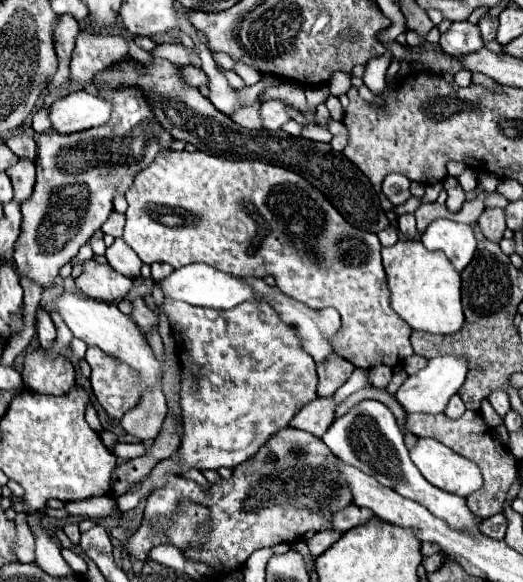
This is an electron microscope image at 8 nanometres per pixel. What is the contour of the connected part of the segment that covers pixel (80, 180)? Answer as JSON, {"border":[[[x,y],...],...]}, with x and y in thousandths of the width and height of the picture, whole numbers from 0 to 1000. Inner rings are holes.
{"border":[[[187,148],[191,165],[199,168],[233,168],[229,186],[218,186],[218,196],[207,213],[172,220],[161,227],[141,230],[111,230],[111,227],[84,227],[69,234],[69,320],[61,337],[42,347],[42,402],[31,416],[31,467],[38,474],[61,478],[84,495],[103,488],[103,478],[111,474],[111,464],[134,450],[153,423],[172,412],[172,405],[195,392],[195,385],[207,378],[214,364],[214,344],[222,333],[237,333],[245,320],[252,316],[256,302],[283,285],[298,265],[302,265],[302,230],[310,230],[310,216],[294,206],[294,196],[260,151],[233,151],[233,155],[210,155],[203,148]],[[252,172],[264,172],[260,186],[252,189]]]}

